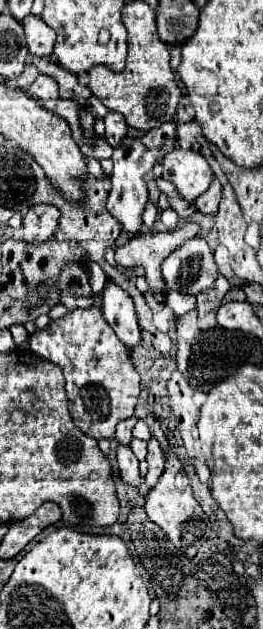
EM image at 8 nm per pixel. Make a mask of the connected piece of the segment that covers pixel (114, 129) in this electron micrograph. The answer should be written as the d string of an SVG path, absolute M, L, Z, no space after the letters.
M108 111L106 117L104 117L104 125L106 125L106 139L108 139L108 143L112 147L116 147L122 141L122 137L126 135L126 129L128 129L124 117L120 113L116 113L116 111Z

